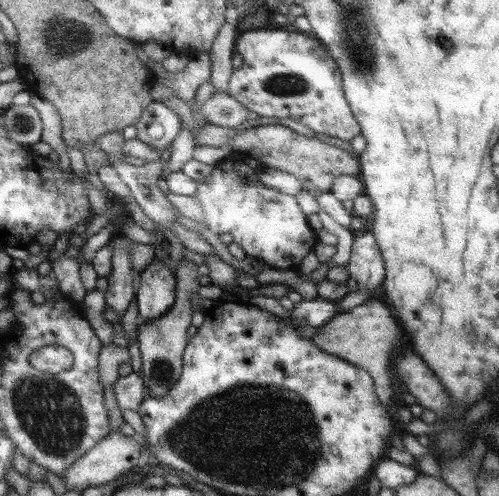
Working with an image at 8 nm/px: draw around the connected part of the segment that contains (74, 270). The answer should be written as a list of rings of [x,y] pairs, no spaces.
[[[63,253],[55,257],[51,268],[51,277],[56,280],[57,288],[66,298],[81,302],[86,290],[79,279],[79,259],[69,258]]]

